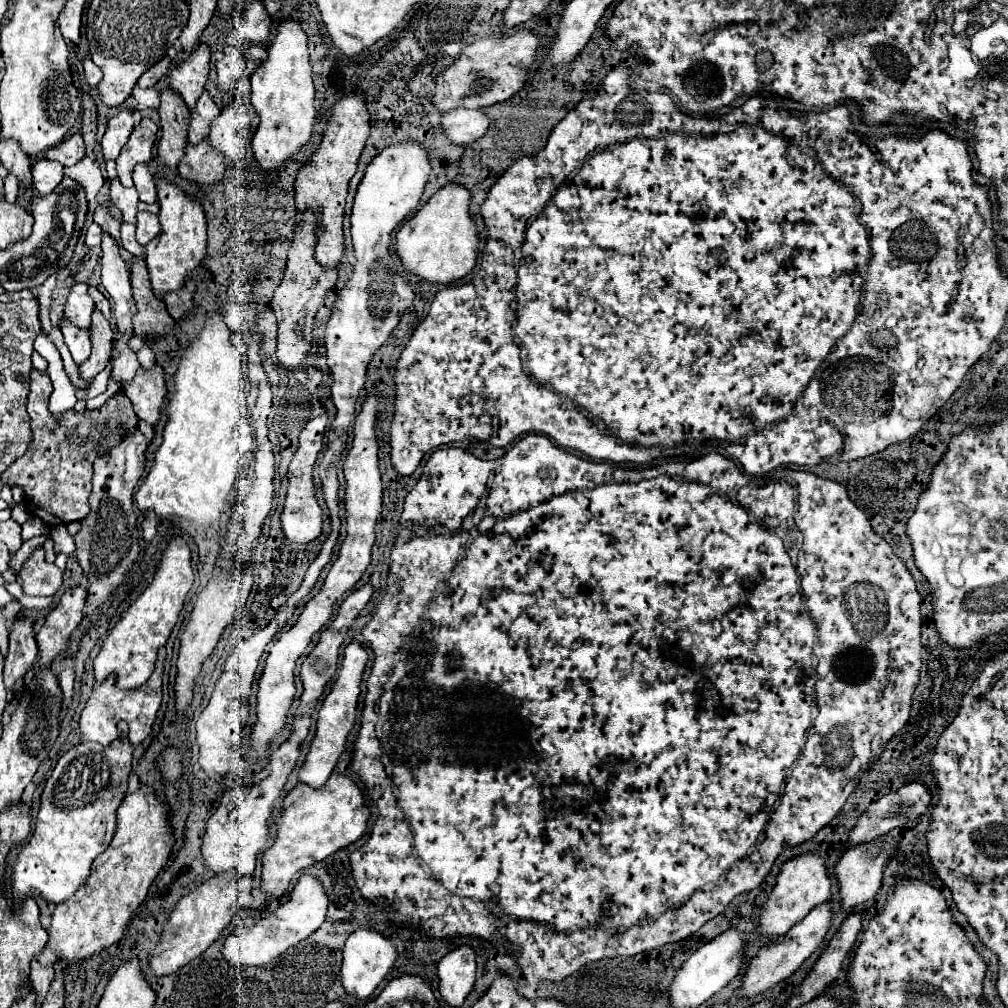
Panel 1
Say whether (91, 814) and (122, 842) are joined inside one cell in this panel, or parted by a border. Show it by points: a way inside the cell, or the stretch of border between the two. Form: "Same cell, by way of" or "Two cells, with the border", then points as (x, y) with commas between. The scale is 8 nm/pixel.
Two cells, with the border (86, 883), (87, 879), (91, 876), (93, 861), (107, 850), (115, 836), (117, 809), (119, 809), (128, 793)

